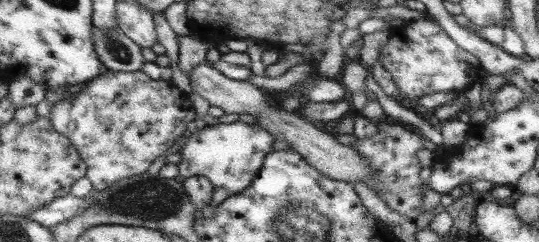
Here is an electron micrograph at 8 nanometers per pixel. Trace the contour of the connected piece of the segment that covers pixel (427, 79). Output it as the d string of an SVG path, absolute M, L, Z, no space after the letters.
M428 18L418 21L405 21L397 29L389 29L388 41L384 45L380 45L377 59L382 61L380 65L391 75L392 81L398 88L399 97L410 99L411 102L422 97L422 95L430 95L430 93L437 91L462 93L474 82L480 81L478 59L454 43L434 20Z

